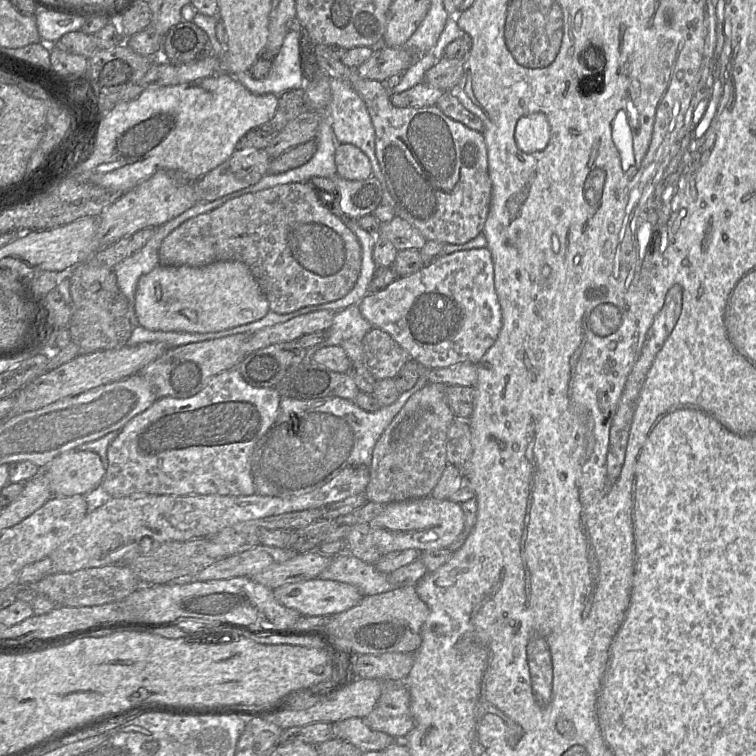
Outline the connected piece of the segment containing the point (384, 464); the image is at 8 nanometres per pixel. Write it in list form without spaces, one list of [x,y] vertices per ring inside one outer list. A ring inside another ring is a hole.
[[[442,383],[425,384],[415,392],[377,440],[369,465],[370,481],[365,489],[367,501],[387,504],[430,496],[446,465],[446,439],[455,416],[447,403],[446,387]]]

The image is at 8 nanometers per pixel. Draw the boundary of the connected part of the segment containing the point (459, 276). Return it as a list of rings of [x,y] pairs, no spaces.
[[[478,248],[443,255],[418,271],[399,276],[384,289],[368,292],[358,303],[361,314],[388,334],[424,368],[442,368],[462,362],[477,364],[494,344],[502,327],[501,306],[494,285],[490,251]]]

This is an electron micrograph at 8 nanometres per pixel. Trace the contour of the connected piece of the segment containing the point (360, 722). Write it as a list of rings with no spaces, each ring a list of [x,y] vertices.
[[[349,718],[332,723],[335,738],[346,740],[362,753],[386,749],[395,739],[370,728],[364,718]]]

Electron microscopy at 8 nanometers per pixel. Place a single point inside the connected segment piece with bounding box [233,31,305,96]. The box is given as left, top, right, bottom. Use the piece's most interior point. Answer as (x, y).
(286, 74)

